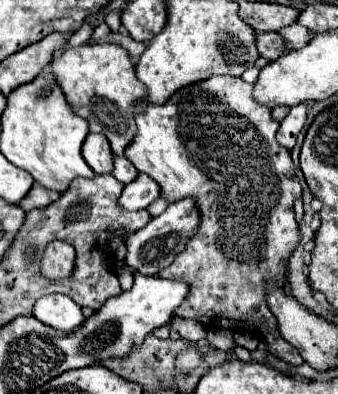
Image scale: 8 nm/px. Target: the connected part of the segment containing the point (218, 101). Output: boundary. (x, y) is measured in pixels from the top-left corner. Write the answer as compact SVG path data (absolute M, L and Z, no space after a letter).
M212 76L204 82L198 82L198 84L190 84L182 90L178 90L166 104L158 106L158 104L150 104L146 102L146 110L144 112L138 112L136 114L136 126L138 126L138 134L136 138L132 140L132 144L128 146L126 150L126 158L134 164L134 168L138 172L144 172L148 174L150 178L154 178L160 186L160 196L164 200L168 200L170 204L176 202L176 200L182 200L182 198L194 198L196 206L198 206L198 212L200 212L200 224L198 224L198 230L196 234L188 240L186 248L176 256L176 260L160 270L160 278L174 278L174 280L182 280L188 284L188 294L184 298L184 302L176 308L176 316L180 318L192 318L196 322L200 322L204 328L208 330L222 330L222 328L228 328L228 330L244 330L244 332L250 332L254 336L260 336L264 342L266 342L266 348L270 354L274 354L276 358L284 360L286 364L292 364L292 366L300 366L304 360L302 356L298 354L298 350L288 344L280 332L278 332L278 326L276 326L276 318L274 314L270 312L268 308L268 302L266 302L266 290L268 290L268 282L276 282L276 286L284 286L286 284L286 276L288 276L288 260L292 256L292 252L296 250L298 242L300 242L300 226L298 222L294 220L294 212L292 212L292 204L296 198L302 196L302 186L296 178L296 172L294 172L294 164L292 164L292 158L290 158L290 152L284 150L278 142L276 142L276 130L278 130L278 122L272 120L272 114L266 106L260 106L254 98L252 98L252 84L244 82L242 78L234 78L234 76Z

